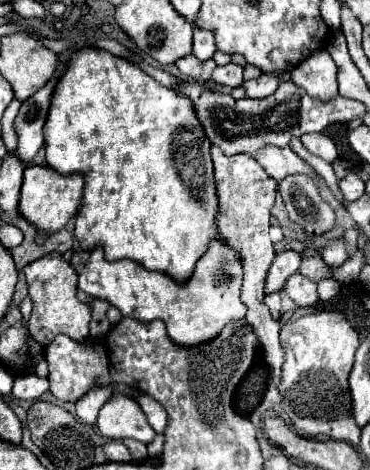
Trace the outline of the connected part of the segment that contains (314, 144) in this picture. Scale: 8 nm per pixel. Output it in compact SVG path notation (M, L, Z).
M309 133L307 137L301 137L301 143L311 155L315 155L327 163L333 163L337 159L337 149L325 133Z

